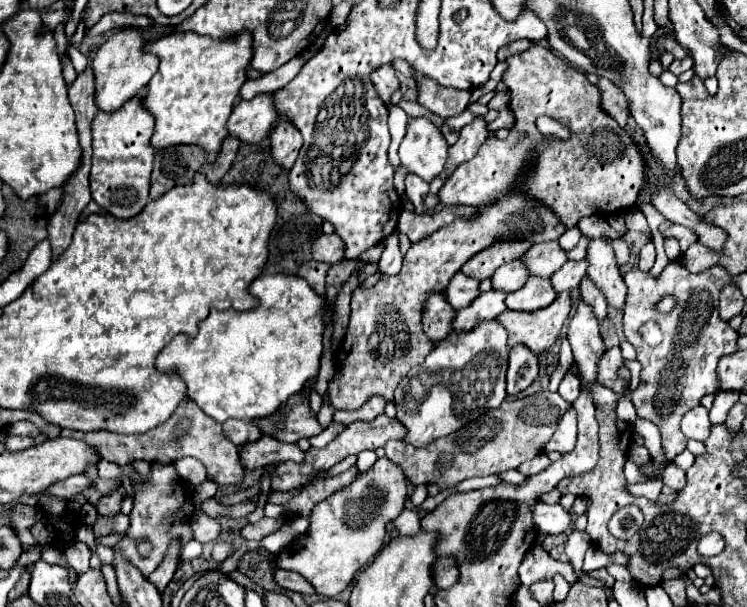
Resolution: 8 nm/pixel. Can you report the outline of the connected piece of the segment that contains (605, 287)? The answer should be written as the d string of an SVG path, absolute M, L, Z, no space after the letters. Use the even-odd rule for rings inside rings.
M590 239L588 245L588 277L592 277L592 283L604 293L610 307L624 311L626 303L626 285L624 279L616 267L614 253L608 245L608 239Z

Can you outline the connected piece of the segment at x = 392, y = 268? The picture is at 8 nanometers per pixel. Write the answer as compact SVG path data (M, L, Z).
M398 231L392 233L392 237L388 237L384 243L386 243L386 249L384 249L384 255L380 257L380 267L378 271L384 273L384 275L396 275L400 271L400 265L402 265L402 253L398 249Z

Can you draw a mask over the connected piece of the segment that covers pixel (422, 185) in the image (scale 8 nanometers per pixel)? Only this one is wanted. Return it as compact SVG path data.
M408 173L408 175L406 175L406 195L408 195L408 199L414 203L414 207L416 207L414 213L420 215L420 213L426 211L422 199L428 195L428 183L426 183L424 179L420 179L418 175Z

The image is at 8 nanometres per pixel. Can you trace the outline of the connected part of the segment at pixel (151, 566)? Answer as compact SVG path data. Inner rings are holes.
M152 463L152 473L148 479L144 479L144 487L142 491L136 491L136 501L134 501L134 509L130 513L130 529L128 535L124 537L118 544L124 557L136 565L144 577L148 577L162 561L168 543L174 537L180 537L182 543L192 539L192 529L188 525L188 519L180 519L180 521L172 521L172 515L178 511L178 507L184 503L184 495L188 493L186 483L180 479L180 475L176 473L174 465L162 465L162 463ZM138 543L148 543L150 545L150 553L148 557L142 557L138 551Z

